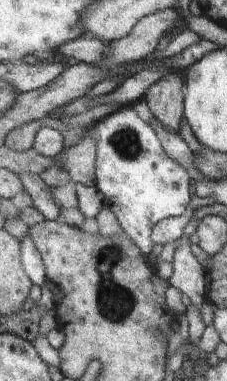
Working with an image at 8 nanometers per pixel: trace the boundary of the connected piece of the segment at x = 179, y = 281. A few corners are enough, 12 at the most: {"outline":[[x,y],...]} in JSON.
{"outline":[[189,240],[173,253],[167,282],[184,293],[200,314],[206,301],[204,268]]}

